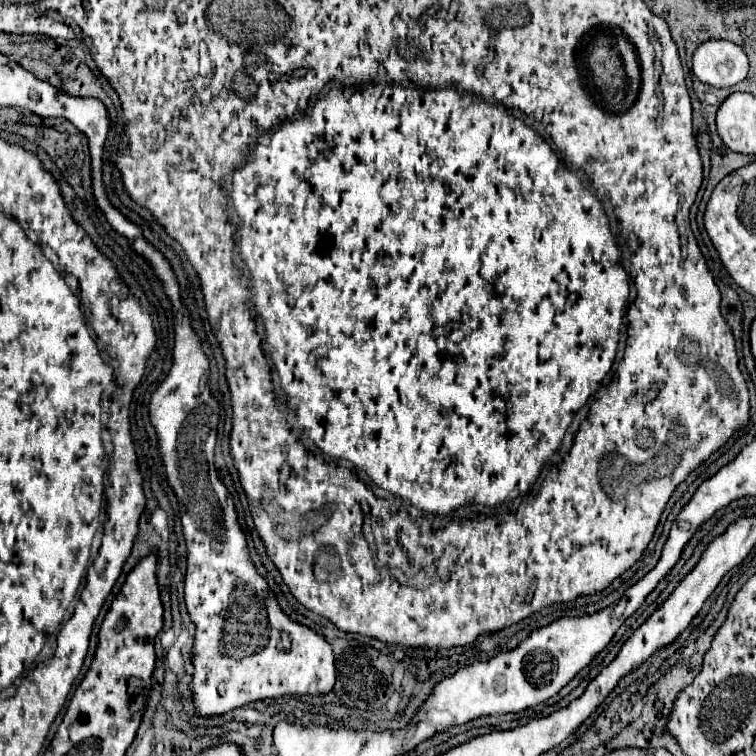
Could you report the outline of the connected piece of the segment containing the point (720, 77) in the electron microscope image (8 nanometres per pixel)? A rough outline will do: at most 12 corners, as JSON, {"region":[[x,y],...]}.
{"region":[[705,41],[693,73],[711,87],[733,87],[749,73],[743,47]]}

